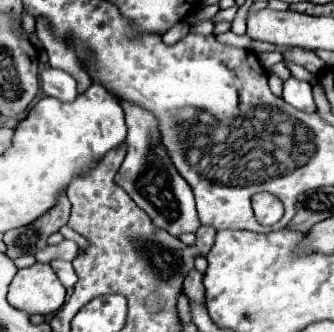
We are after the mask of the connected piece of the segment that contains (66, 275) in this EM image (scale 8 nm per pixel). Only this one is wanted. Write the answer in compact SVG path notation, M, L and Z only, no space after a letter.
M54 259L54 261L50 261L50 267L54 269L54 273L58 275L58 279L62 281L62 285L66 287L66 289L70 289L70 287L74 287L74 283L76 283L76 273L74 273L74 269L72 269L72 263L68 263L68 261L64 261L64 259Z

